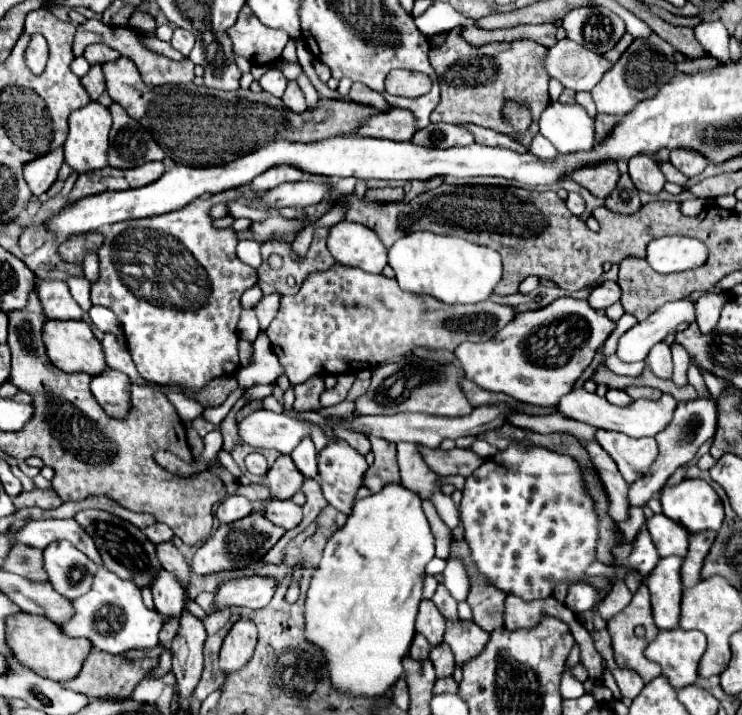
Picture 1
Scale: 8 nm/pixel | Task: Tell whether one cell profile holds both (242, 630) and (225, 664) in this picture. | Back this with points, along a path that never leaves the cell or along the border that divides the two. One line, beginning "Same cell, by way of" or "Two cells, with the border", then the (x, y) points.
Same cell, by way of (237, 648)

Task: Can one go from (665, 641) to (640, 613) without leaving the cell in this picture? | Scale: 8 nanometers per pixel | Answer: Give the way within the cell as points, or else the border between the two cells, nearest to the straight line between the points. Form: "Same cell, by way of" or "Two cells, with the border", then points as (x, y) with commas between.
Two cells, with the border (659, 630), (657, 636), (646, 646), (644, 656), (662, 667), (662, 675)

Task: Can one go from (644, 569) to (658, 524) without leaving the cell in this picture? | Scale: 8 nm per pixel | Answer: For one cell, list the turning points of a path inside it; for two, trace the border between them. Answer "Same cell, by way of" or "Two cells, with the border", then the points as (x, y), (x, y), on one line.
Two cells, with the border (645, 527), (647, 528), (647, 531), (650, 533), (652, 542), (654, 543), (654, 546), (656, 547), (656, 550), (658, 551), (658, 554), (661, 557)

